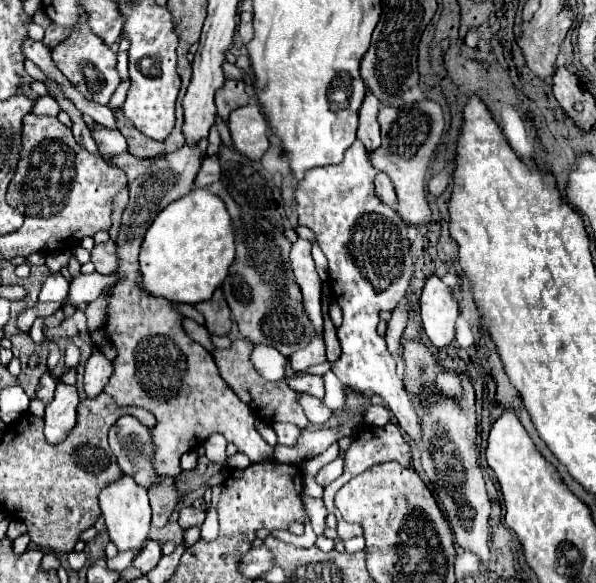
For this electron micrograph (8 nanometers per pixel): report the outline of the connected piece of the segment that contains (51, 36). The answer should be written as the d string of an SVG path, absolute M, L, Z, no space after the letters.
M47 28L45 38L43 38L43 44L47 48L55 48L59 42L63 42L65 36L67 36L67 30L63 30L63 28Z

